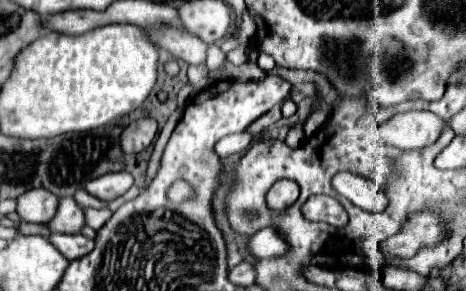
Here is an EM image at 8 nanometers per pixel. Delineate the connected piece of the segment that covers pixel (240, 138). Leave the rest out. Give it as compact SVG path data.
M236 133L236 135L226 135L224 139L220 139L216 143L216 153L220 157L230 157L230 155L238 155L244 153L250 147L252 135L250 133Z

